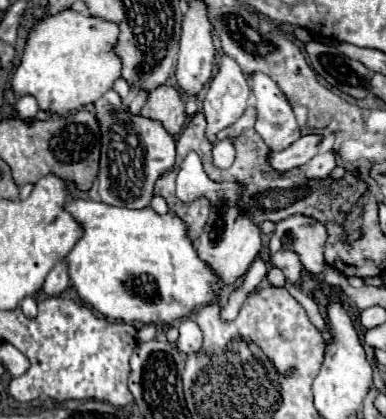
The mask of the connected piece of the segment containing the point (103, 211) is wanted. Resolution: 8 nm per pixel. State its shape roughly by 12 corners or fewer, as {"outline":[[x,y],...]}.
{"outline":[[70,200],[66,256],[106,318],[174,322],[218,300],[186,222]]}

